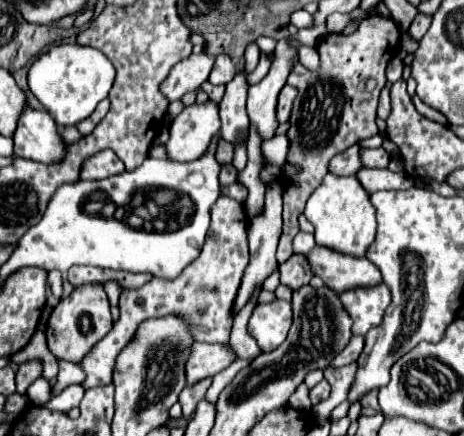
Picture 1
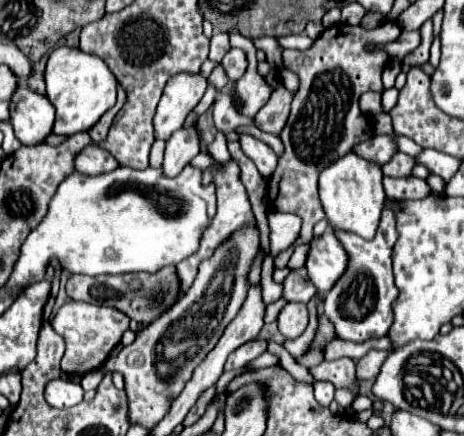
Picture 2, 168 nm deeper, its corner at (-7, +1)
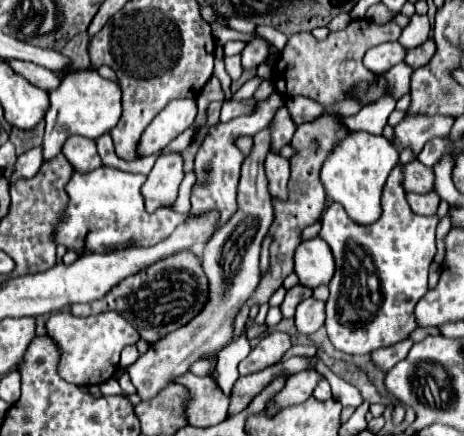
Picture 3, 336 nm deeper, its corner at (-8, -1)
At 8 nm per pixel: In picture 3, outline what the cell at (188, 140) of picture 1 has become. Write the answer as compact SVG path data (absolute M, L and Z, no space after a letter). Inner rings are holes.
M168 152L160 156L148 174L148 180L142 186L148 212L154 212L160 206L174 204L178 196L178 186L184 178L184 160L180 152Z

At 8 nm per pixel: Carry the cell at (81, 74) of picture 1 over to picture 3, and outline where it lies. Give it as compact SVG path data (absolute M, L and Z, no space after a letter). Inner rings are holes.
M96 70L66 72L62 76L60 86L50 92L50 110L46 114L44 134L44 158L56 156L62 150L64 140L68 140L68 136L80 134L96 140L98 136L110 132L122 114L120 96L120 86L116 82L102 78Z

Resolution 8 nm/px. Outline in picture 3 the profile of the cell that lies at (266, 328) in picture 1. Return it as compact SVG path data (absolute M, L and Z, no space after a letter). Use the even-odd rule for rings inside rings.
M306 298L298 304L294 314L294 324L298 334L314 334L318 328L324 326L324 302L318 302L314 298Z

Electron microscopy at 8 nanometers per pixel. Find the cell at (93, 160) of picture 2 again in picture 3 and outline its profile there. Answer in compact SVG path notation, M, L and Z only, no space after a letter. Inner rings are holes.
M70 136L62 148L62 154L78 172L92 172L102 166L102 160L96 152L96 142L84 136Z

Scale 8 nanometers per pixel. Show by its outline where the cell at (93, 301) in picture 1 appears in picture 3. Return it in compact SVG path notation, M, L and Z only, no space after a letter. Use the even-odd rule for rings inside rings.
M56 312L48 318L48 334L62 348L58 374L70 384L102 384L114 376L120 360L120 352L128 344L136 344L138 332L118 312L104 312L98 316L72 316L70 312Z

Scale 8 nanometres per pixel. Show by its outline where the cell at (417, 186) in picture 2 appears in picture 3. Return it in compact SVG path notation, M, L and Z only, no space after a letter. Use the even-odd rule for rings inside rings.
M408 192L408 194L406 194L406 200L408 200L410 208L412 208L416 214L422 214L422 216L436 214L438 204L440 204L440 198L438 198L436 192L426 192L426 194Z

